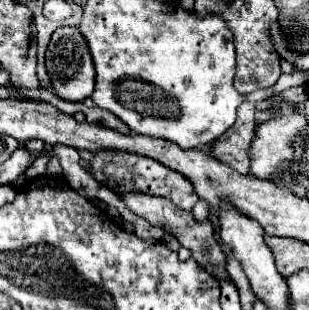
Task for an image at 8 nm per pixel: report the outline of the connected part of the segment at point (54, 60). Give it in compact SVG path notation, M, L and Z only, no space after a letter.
M59 27L47 47L47 73L51 77L51 85L61 99L67 101L83 101L93 93L93 57L89 53L89 45L85 45L85 37L81 37L79 27Z

